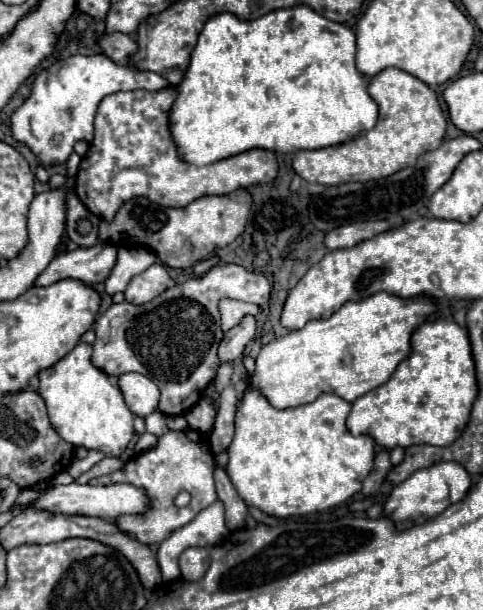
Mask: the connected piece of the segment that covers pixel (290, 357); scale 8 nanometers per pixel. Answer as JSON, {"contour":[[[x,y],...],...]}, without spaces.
{"contour":[[[375,293],[363,301],[349,301],[329,319],[309,321],[303,329],[273,339],[255,359],[251,389],[261,389],[277,409],[315,401],[319,393],[331,393],[353,403],[357,397],[389,381],[399,361],[411,355],[411,333],[439,311],[433,297],[395,297]]]}

